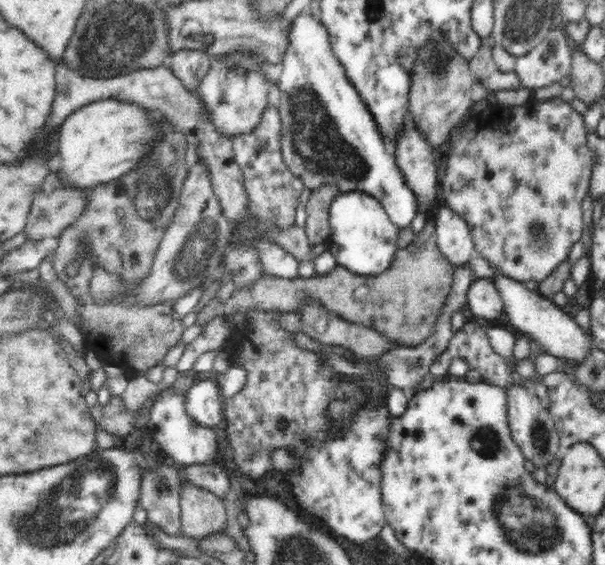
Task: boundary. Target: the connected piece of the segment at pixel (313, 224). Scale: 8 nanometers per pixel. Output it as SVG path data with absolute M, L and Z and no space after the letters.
M336 183L319 187L312 191L306 206L307 221L305 231L311 245L322 243L331 233L329 209L341 190Z

